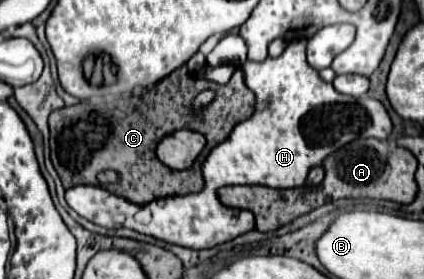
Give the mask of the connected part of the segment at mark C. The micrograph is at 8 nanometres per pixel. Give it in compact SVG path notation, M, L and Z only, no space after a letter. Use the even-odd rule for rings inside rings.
M182 66L174 70L170 76L166 76L162 82L144 90L140 98L136 98L134 108L130 98L130 100L122 100L120 104L80 102L76 106L64 106L54 110L48 118L50 160L66 190L78 184L98 186L96 174L100 170L114 170L118 174L118 182L106 184L104 188L134 204L148 204L164 196L184 196L184 194L198 192L202 188L200 166L208 156L208 152L216 144L220 144L238 122L250 118L252 112L254 112L254 94L248 90L244 82L244 72L240 68L234 72L234 76L226 86L220 86L216 82L208 82L188 74L186 66ZM204 90L212 90L216 96L202 110L194 110L192 102ZM114 118L120 118L120 120L114 120ZM182 128L204 134L206 148L202 150L202 154L198 156L192 168L176 172L156 160L156 144L164 136Z

